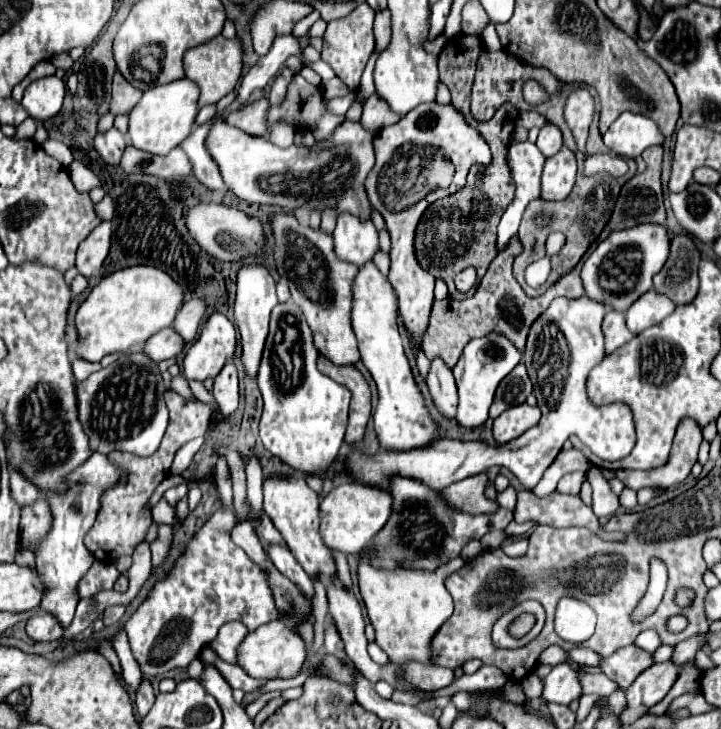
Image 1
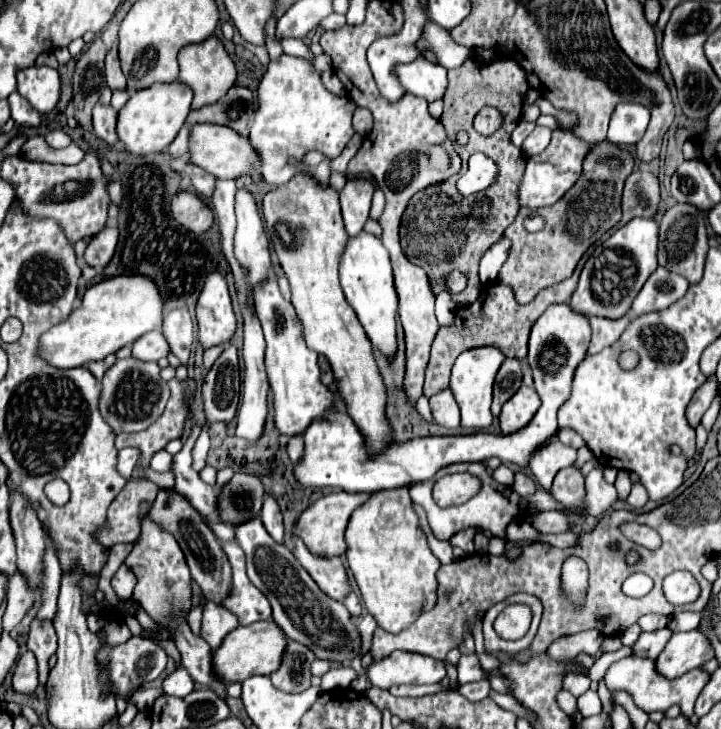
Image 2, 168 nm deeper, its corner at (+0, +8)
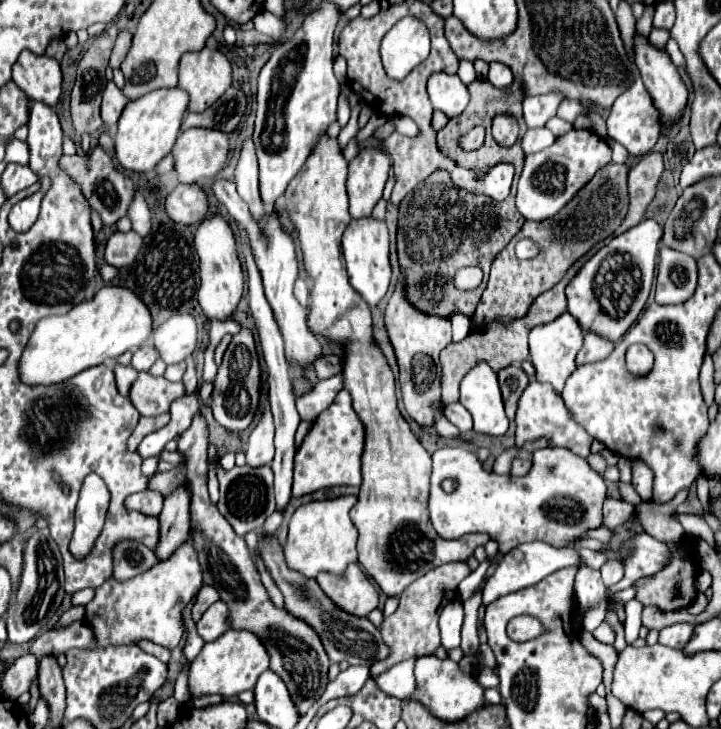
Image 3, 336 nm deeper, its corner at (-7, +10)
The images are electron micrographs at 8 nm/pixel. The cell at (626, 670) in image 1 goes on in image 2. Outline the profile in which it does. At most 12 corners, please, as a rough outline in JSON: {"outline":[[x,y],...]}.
{"outline":[[669,628],[641,632],[633,656],[655,660],[671,638]]}

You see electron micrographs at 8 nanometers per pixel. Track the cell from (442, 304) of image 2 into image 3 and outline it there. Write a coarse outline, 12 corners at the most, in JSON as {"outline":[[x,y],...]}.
{"outline":[[452,314],[452,340],[464,340],[472,326],[470,318]]}

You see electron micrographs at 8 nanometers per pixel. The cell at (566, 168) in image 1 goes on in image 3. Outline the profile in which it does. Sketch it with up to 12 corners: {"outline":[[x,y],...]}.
{"outline":[[572,128],[526,156],[516,208],[552,218],[610,160],[592,130]]}

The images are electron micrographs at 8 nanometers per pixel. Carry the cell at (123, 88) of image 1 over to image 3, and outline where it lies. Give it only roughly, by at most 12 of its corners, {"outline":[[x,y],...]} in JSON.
{"outline":[[122,30],[116,38],[110,68],[120,68],[130,50],[132,32]]}

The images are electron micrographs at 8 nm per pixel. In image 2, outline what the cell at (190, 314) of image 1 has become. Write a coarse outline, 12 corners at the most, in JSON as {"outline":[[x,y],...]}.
{"outline":[[189,310],[165,314],[163,334],[171,352],[187,364],[193,346]]}

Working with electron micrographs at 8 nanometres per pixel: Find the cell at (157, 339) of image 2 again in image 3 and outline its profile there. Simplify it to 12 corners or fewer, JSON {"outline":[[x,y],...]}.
{"outline":[[152,344],[134,352],[130,366],[138,372],[150,370],[158,358]]}

